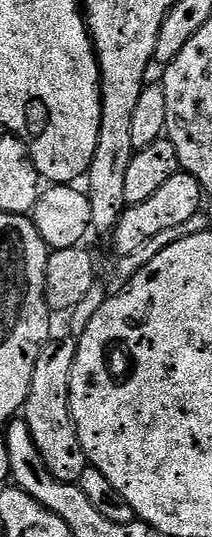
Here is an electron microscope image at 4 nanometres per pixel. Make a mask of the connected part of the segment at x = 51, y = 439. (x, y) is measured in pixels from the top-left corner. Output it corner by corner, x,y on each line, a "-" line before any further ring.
56,339
43,347
43,352
37,358
37,366
33,370
33,382
22,415
30,426
48,470
57,479
74,484
82,481
89,461
71,417
71,375
79,346
74,339
66,339

